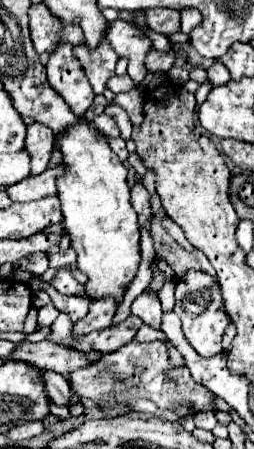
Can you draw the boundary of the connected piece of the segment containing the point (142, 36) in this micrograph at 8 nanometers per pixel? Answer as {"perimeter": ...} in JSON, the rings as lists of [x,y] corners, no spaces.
{"perimeter":[[[116,19],[108,27],[108,41],[120,57],[128,57],[128,75],[140,83],[146,75],[146,53],[152,49],[146,29],[124,19]]]}

